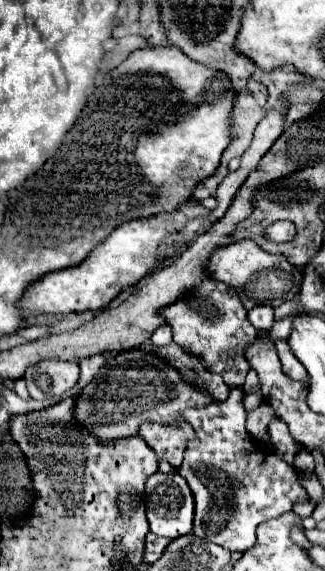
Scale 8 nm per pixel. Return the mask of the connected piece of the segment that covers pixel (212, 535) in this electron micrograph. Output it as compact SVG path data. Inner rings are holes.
M235 388L225 402L181 412L181 418L197 432L197 440L189 444L183 464L177 468L195 498L193 534L231 552L245 552L257 540L255 528L261 522L289 512L297 500L307 498L305 488L297 482L297 470L281 460L271 446L259 444L247 434L247 412L241 398L241 390Z

